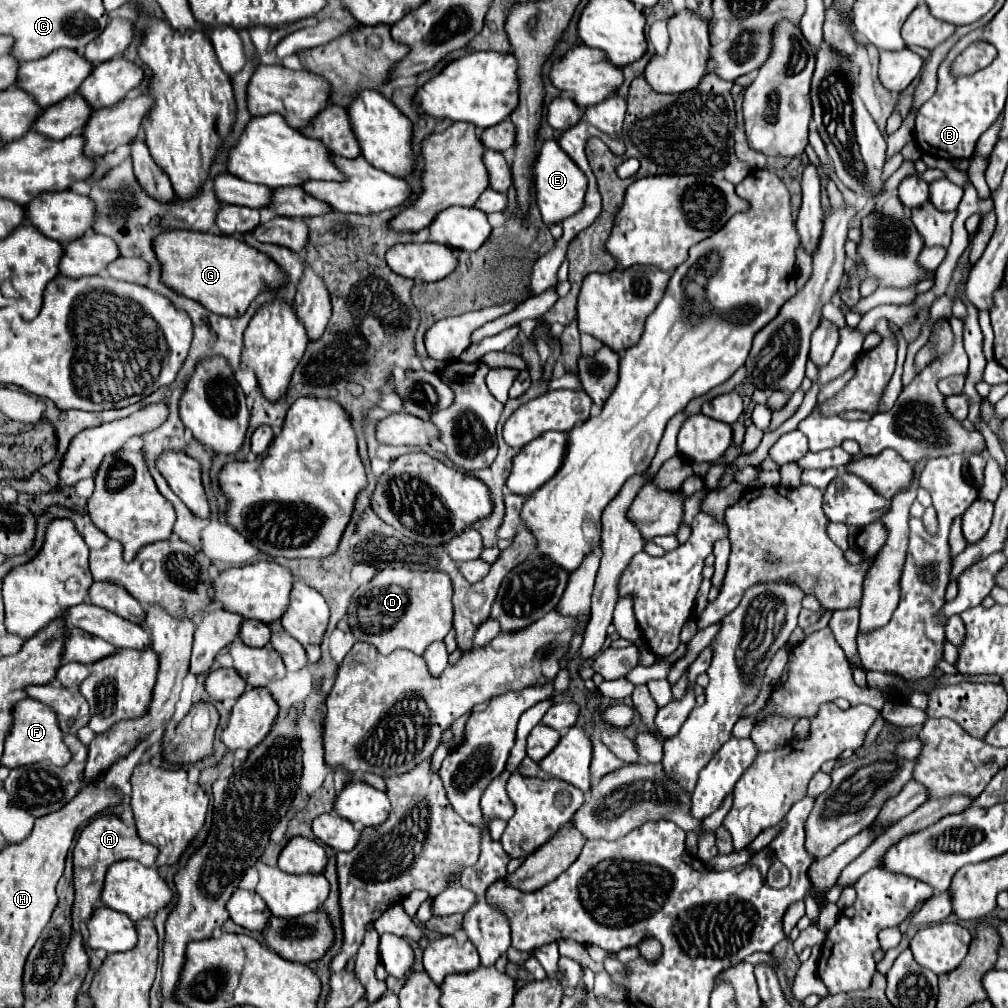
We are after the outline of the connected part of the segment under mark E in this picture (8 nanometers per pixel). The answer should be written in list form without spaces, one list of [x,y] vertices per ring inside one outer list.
[[[548,140],[542,144],[534,164],[534,186],[536,186],[536,204],[540,208],[542,220],[546,226],[552,226],[580,212],[580,208],[584,206],[588,180],[584,172],[566,156],[566,152],[562,152],[562,148],[554,140]]]

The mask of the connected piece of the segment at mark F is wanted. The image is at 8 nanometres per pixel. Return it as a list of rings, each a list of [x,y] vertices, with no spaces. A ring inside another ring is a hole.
[[[32,698],[22,700],[16,706],[16,722],[6,738],[4,744],[4,756],[2,756],[2,766],[6,768],[16,768],[16,766],[28,766],[28,764],[36,764],[36,762],[50,762],[54,766],[64,766],[68,764],[68,760],[72,758],[68,746],[62,740],[62,730],[58,726],[58,716],[56,712]]]

